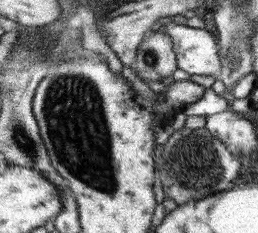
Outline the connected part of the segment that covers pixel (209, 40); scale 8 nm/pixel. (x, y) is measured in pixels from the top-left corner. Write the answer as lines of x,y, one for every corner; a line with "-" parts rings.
162,22
153,29
164,31
171,36
181,70
189,75
201,74
219,79
223,71
222,55
217,37
211,32
205,28
192,28
183,24
162,28

